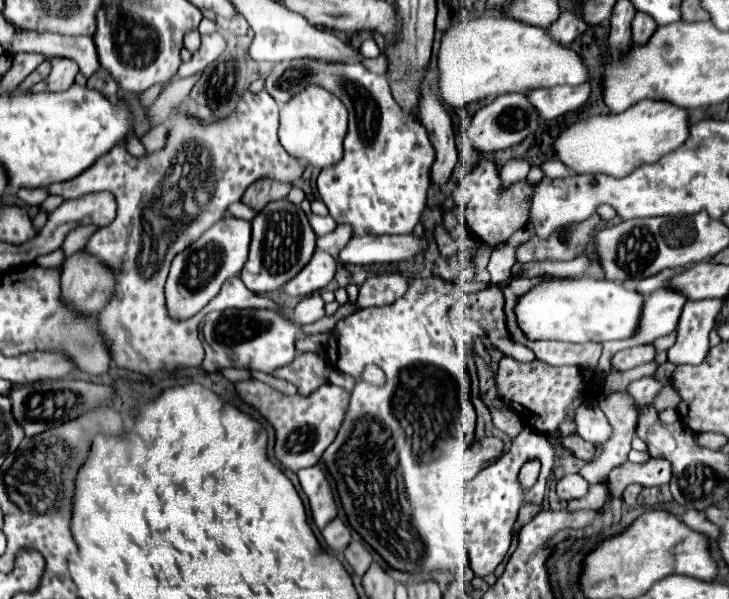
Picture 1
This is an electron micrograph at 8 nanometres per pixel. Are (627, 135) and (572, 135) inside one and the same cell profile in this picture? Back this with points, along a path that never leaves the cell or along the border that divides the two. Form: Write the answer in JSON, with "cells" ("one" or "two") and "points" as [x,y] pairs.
{"cells":"one","points":[[600,136]]}

